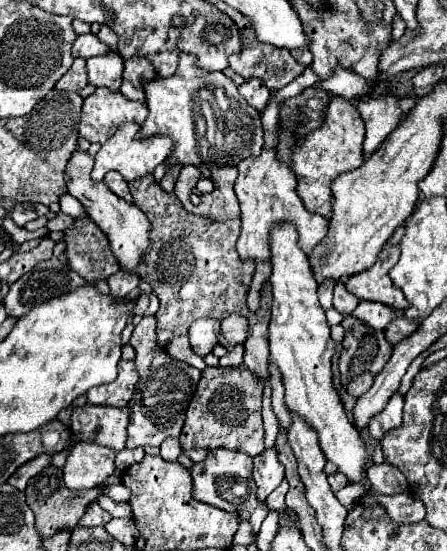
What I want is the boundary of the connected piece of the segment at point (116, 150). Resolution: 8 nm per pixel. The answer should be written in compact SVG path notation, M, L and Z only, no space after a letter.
M121 124L121 128L101 146L101 150L95 154L95 166L91 172L93 180L103 180L103 176L109 170L117 170L121 172L121 176L131 182L139 176L151 174L163 160L167 160L175 148L175 144L171 144L171 140L167 140L167 136L151 136L147 140L137 140L137 126L135 124Z

